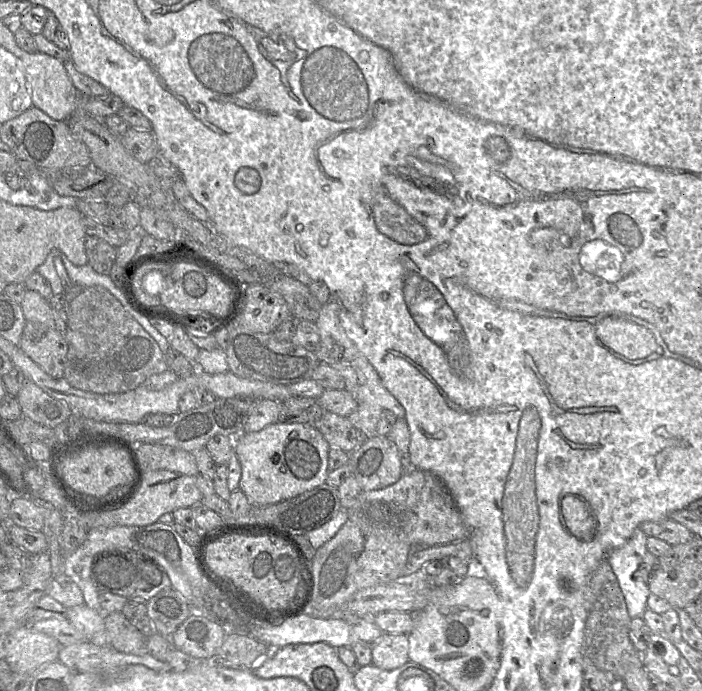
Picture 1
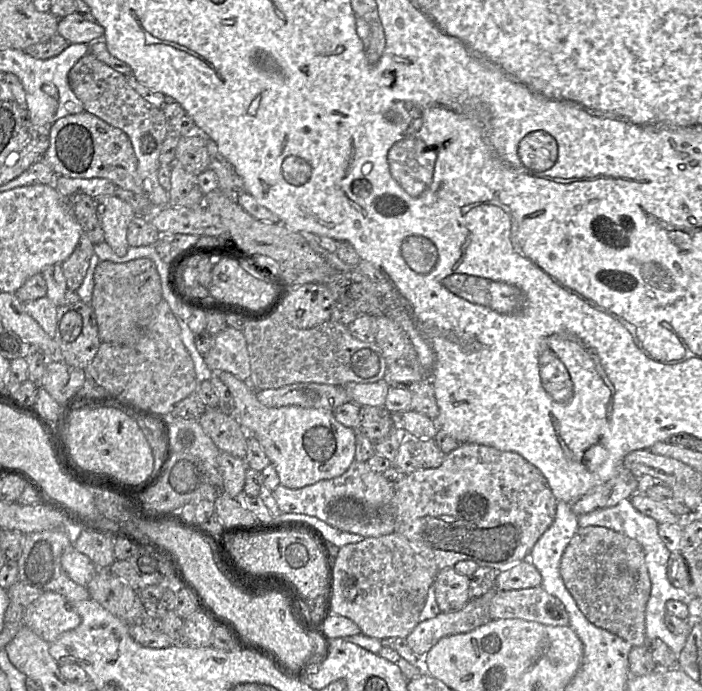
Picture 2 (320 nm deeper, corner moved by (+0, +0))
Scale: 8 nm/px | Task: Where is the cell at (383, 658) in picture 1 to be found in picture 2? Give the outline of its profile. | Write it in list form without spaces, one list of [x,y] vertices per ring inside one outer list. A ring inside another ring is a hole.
[[[493,587],[484,595],[470,599],[459,611],[439,613],[436,617],[419,622],[405,638],[417,657],[426,653],[442,638],[470,632],[489,622],[489,607],[498,590]]]

